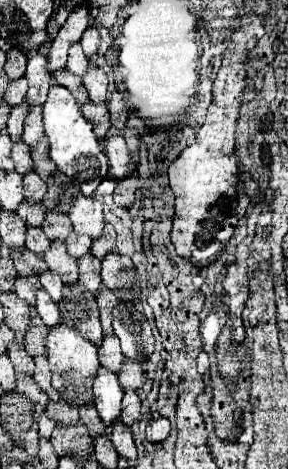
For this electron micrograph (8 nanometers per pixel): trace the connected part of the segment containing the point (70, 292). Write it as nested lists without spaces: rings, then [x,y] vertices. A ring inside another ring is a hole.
[[[79,285],[63,287],[59,311],[61,311],[63,323],[77,329],[81,337],[91,341],[95,347],[103,343],[97,301],[95,297],[91,297],[91,293],[87,293],[87,289],[79,289]]]

